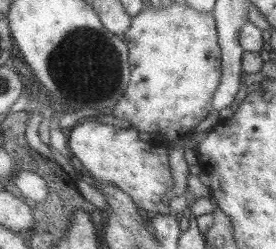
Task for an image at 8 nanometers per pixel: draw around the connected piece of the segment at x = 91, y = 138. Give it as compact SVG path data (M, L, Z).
M95 120L76 122L67 134L66 144L90 177L100 184L112 184L125 191L139 210L170 214L163 196L173 186L167 144L153 147L150 140L139 139L135 127L120 128Z

